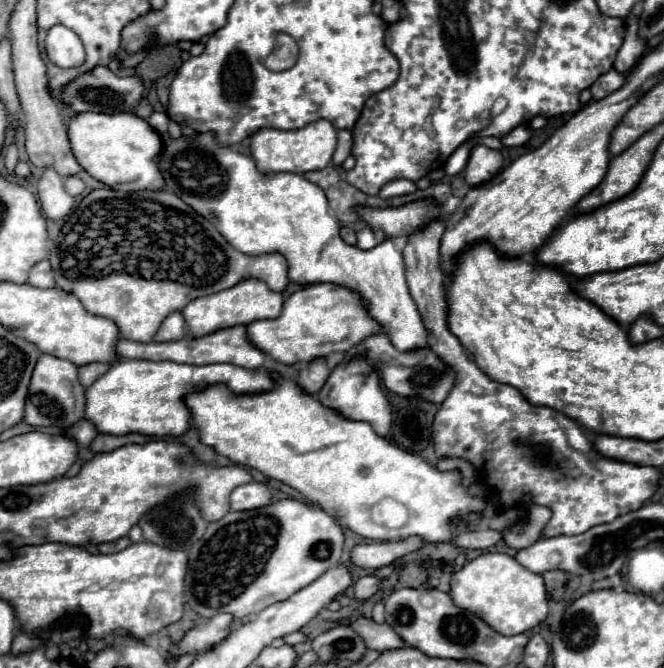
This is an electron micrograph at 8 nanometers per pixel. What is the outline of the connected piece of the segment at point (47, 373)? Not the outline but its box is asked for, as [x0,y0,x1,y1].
[24,355,86,431]

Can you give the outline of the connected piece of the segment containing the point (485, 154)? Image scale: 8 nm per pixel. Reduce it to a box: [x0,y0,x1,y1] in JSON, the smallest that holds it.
[464,145,502,185]

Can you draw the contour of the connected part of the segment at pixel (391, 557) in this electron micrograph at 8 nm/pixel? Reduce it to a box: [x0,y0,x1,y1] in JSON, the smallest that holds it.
[352,537,424,569]

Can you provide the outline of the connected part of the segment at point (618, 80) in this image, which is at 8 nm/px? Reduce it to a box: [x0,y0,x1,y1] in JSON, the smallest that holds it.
[592,69,626,99]

